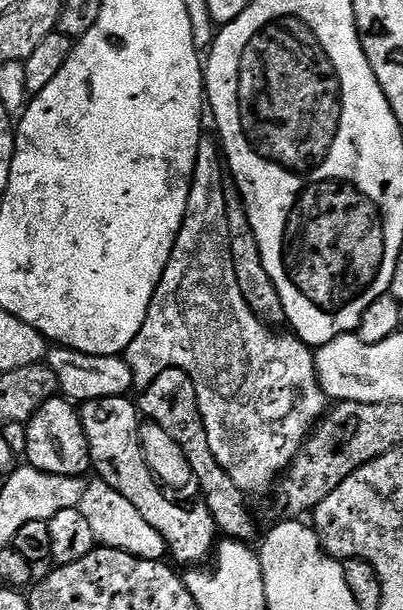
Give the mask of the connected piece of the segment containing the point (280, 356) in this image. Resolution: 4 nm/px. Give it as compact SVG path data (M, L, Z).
M203 139L199 142L199 150L195 160L195 174L191 180L189 203L183 216L183 226L179 229L175 246L169 255L169 263L161 275L161 283L157 283L157 291L149 303L149 311L147 312L145 323L141 327L141 331L137 331L133 343L129 343L125 360L128 367L131 368L132 386L139 391L147 389L149 383L153 379L157 379L157 375L161 375L161 371L166 369L184 369L191 376L193 383L197 387L197 403L203 416L205 431L209 435L209 447L213 447L213 455L217 459L217 463L229 475L229 479L233 479L233 483L237 483L240 494L263 493L267 488L268 492L278 482L281 474L290 467L293 458L302 450L304 441L311 436L315 426L319 424L321 418L326 414L329 408L329 400L319 385L318 373L315 370L315 354L312 346L300 341L294 335L282 337L279 331L272 331L263 322L259 321L257 315L250 310L244 296L241 295L230 257L229 225L226 222L226 203L223 195L223 188L225 186L223 173L225 177L225 167L221 162L220 146L214 140L212 140L213 142L207 140Z

